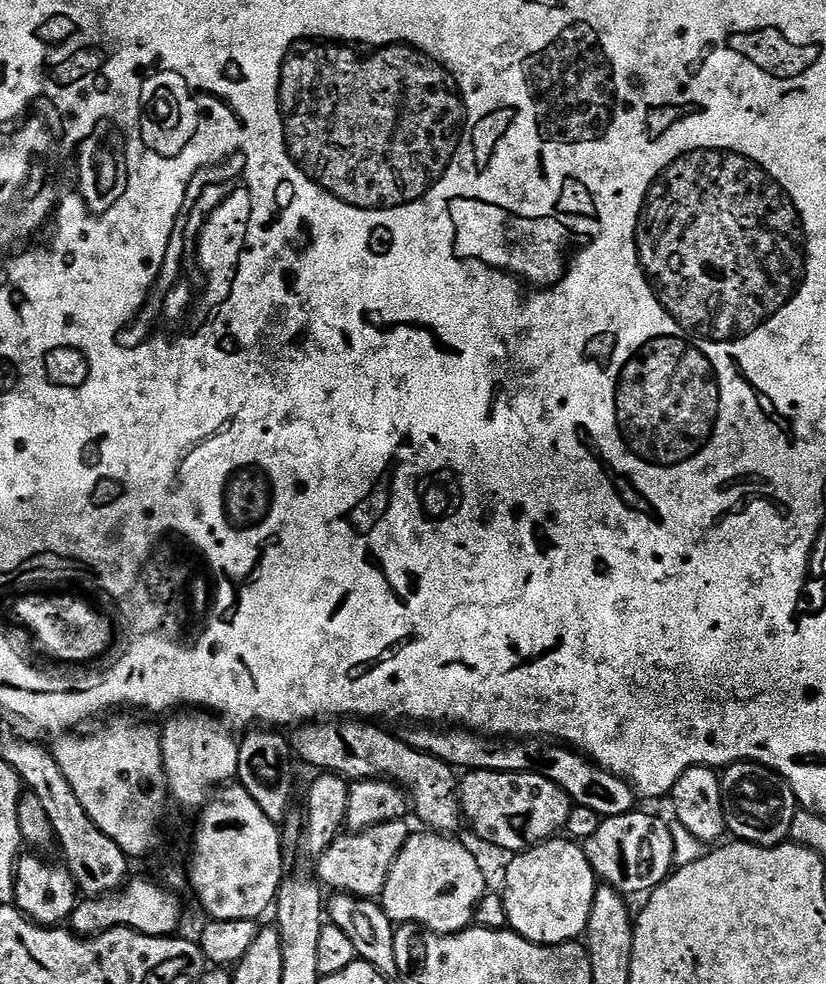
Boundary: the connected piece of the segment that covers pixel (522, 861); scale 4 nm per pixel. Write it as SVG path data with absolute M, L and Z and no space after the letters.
M557 838L547 840L545 844L539 844L525 852L515 853L504 872L504 888L502 895L506 902L506 914L508 915L508 928L517 932L522 938L526 938L535 944L571 944L579 941L587 933L590 914L594 906L598 877L583 847L572 840Z

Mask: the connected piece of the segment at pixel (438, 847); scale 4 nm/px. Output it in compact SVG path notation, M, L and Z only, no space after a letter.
M431 830L413 831L408 837L384 887L382 903L392 923L420 924L442 934L473 927L476 907L490 884L476 856L451 835Z

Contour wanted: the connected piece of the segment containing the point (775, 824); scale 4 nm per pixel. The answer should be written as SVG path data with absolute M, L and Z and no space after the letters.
M741 760L740 763L730 764L723 769L720 785L728 832L736 835L733 837L737 841L772 848L791 837L798 805L792 787L780 777L779 772L761 764L752 764L749 760Z

